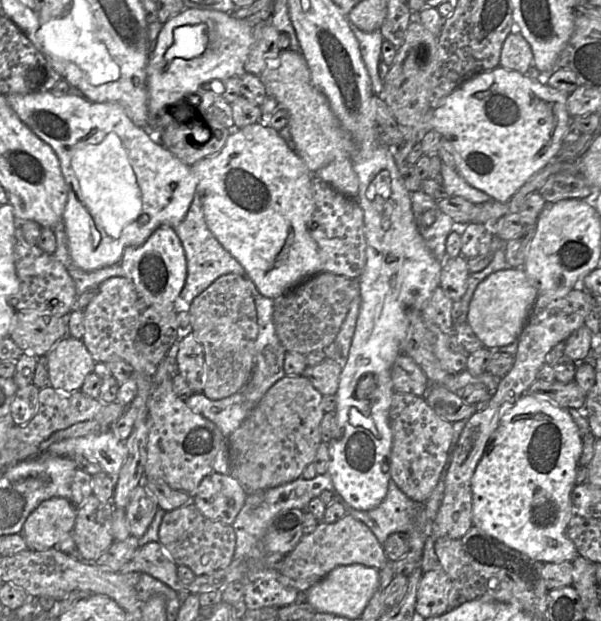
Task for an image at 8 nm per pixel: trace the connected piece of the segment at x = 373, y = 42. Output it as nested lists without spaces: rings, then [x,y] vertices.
[[[349,22],[360,47],[362,60],[369,74],[373,93],[380,95],[383,90],[383,81],[378,74],[378,64],[381,60],[381,46],[384,40],[380,30],[364,32],[353,23]]]

